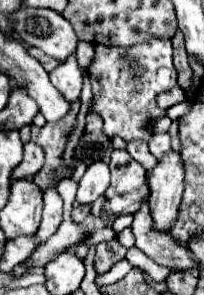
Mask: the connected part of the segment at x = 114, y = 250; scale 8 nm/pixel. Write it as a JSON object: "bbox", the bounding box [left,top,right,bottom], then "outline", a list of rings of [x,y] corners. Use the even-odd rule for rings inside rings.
{"bbox":[95,239,127,273],"outline":[[[113,239],[113,241],[103,241],[103,243],[97,245],[95,269],[97,269],[99,273],[105,273],[105,271],[109,271],[117,261],[125,259],[125,255],[127,255],[127,249],[125,249],[117,239]]]}

